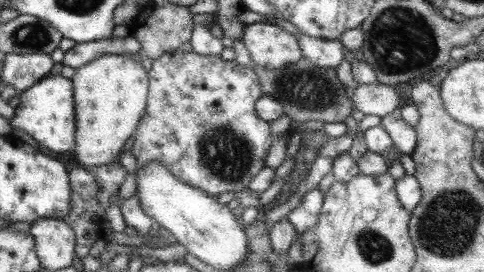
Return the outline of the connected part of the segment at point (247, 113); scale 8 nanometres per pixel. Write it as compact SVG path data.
M180 49L164 53L156 60L152 61L150 71L147 72L148 93L145 103L144 115L141 116L139 124L135 129L134 145L130 152L136 161L138 169L144 169L149 163L159 163L170 174L173 175L180 183L190 184L194 188L200 188L212 196L220 192L236 192L248 187L249 181L265 166L265 157L272 145L273 139L269 134L269 122L262 121L256 117L254 106L257 98L262 95L260 82L250 66L244 66L236 63L234 60L224 61L219 55L200 55L194 51L186 52Z

